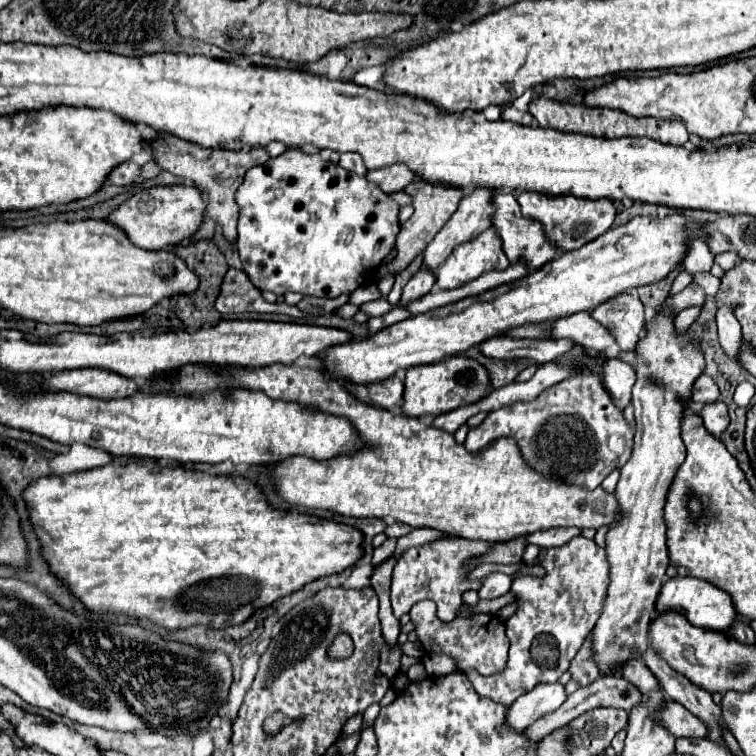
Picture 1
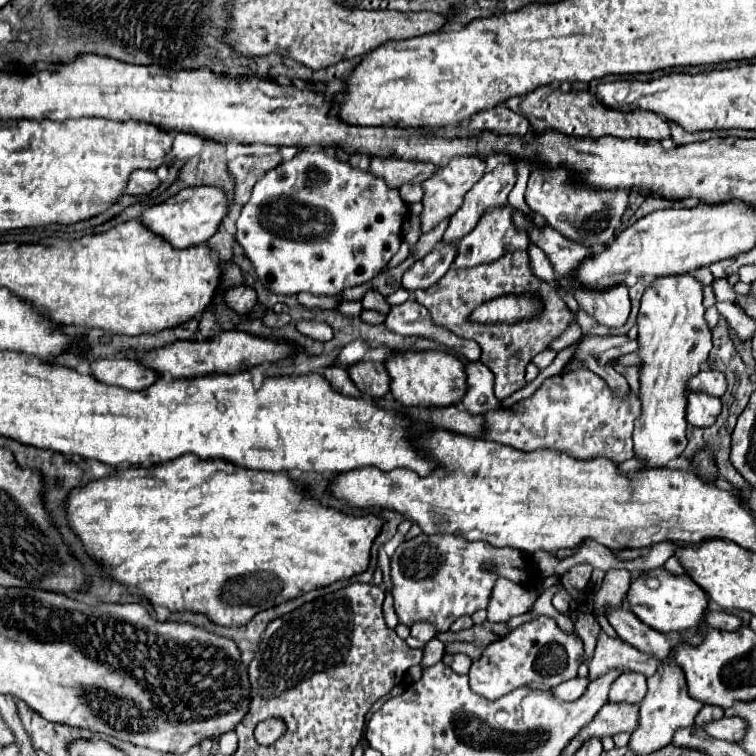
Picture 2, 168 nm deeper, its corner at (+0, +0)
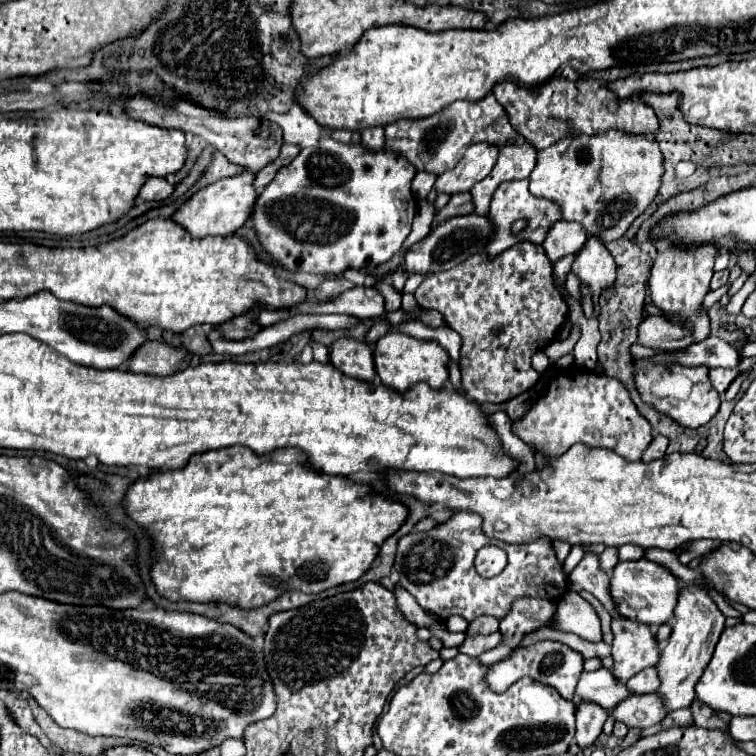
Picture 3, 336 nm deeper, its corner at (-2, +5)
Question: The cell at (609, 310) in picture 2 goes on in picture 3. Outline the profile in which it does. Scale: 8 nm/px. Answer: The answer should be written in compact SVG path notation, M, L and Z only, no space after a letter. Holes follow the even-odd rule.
M588 237L578 253L574 253L570 269L584 287L590 289L592 299L598 301L598 295L616 283L616 263L602 239Z

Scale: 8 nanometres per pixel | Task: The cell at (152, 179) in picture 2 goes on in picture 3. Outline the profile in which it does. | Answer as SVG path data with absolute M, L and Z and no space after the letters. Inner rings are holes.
M152 177L152 179L146 179L144 187L140 189L140 197L142 197L144 201L162 201L162 199L166 199L172 191L174 191L174 185L172 185L168 179Z

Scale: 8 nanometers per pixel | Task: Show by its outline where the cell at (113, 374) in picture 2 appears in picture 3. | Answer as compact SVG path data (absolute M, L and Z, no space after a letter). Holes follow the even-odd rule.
M146 341L140 349L136 349L126 369L132 373L146 373L146 375L158 375L166 377L176 371L182 371L190 363L190 353L180 347L172 347L168 343L158 341Z

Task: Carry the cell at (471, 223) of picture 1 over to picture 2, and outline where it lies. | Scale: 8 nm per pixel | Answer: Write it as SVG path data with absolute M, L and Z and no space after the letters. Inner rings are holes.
M512 162L498 164L492 172L486 172L482 180L464 196L464 204L450 218L450 226L444 234L444 242L458 242L460 236L466 236L478 224L486 208L504 206L510 190L516 184L516 166Z

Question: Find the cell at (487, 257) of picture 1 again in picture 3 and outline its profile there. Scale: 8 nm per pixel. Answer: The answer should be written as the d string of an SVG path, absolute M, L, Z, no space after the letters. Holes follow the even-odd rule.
M522 179L522 181L508 181L508 183L502 183L498 187L498 191L494 193L492 197L492 203L490 203L490 211L488 211L488 221L492 223L492 237L490 241L486 243L486 253L488 255L498 255L502 253L504 249L520 243L520 241L532 241L532 243L542 243L544 241L544 235L546 231L550 229L550 225L560 217L560 209L556 203L548 201L548 199L538 199L534 197L530 191L528 191L528 179ZM518 219L524 219L526 221L526 227L524 231L518 231L514 233L512 231L512 223L518 221Z

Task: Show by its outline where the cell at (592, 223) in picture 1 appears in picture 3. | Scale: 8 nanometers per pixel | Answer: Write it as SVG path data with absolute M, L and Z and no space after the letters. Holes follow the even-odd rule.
M608 131L592 137L568 137L538 151L536 167L528 177L530 191L536 197L552 199L560 207L562 219L580 223L588 235L616 241L654 199L664 173L662 159L658 143L650 143L644 135Z

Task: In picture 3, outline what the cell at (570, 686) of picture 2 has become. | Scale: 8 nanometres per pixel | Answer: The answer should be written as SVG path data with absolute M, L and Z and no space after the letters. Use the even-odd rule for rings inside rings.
M600 667L598 671L592 671L592 673L584 671L580 675L580 681L578 681L576 693L574 693L574 701L588 701L588 703L596 703L604 709L612 709L612 707L616 707L616 703L620 703L628 695L630 695L628 687L616 683L612 673L604 667Z

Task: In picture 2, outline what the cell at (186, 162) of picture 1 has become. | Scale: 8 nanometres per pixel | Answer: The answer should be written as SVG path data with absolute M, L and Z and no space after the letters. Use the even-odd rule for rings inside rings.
M270 154L270 156L238 156L228 162L230 172L236 178L236 188L234 188L234 202L244 206L250 200L254 184L272 168L276 168L282 162L280 154Z

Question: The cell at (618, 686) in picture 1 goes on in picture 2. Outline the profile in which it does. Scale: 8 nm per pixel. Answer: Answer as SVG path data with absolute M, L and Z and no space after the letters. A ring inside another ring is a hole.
M636 672L622 674L610 688L610 702L640 702L646 696L646 676Z

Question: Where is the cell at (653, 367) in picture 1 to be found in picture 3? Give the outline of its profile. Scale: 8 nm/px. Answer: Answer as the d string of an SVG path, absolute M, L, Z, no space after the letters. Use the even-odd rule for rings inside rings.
M710 245L696 247L692 251L666 247L658 253L648 279L652 303L666 315L666 319L670 319L672 323L680 323L684 329L692 331L694 341L704 341L710 335L710 317L708 311L702 307L702 303L706 293L710 291L714 257L716 257L716 247Z

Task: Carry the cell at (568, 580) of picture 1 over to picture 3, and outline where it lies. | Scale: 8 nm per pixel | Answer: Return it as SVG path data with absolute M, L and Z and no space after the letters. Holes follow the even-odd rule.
M536 641L534 645L528 647L516 647L516 651L512 651L504 661L500 663L492 663L486 669L484 681L488 683L488 687L496 693L504 693L512 683L516 683L522 677L530 677L534 681L540 681L544 685L554 687L564 699L572 699L574 695L574 687L578 683L578 677L582 673L582 655L574 649L570 649L568 645L560 643L560 641Z

